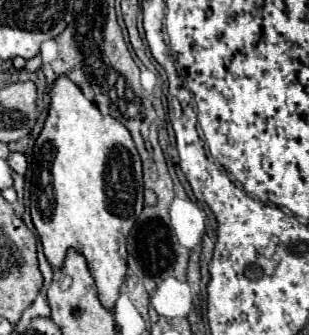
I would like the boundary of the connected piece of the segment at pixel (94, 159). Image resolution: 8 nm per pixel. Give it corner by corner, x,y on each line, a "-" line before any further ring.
59,77
51,89
51,107
45,127
35,141
33,177
31,177
31,219
41,237
45,257
51,267
61,269
67,249
79,251
97,283
99,299
113,311
127,273
127,235
143,209
141,159
129,131
101,111
69,81

